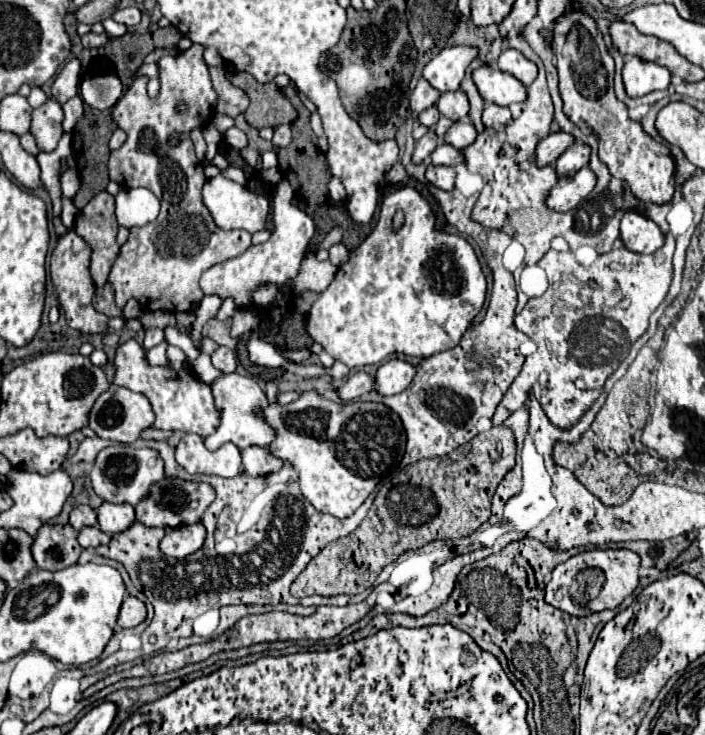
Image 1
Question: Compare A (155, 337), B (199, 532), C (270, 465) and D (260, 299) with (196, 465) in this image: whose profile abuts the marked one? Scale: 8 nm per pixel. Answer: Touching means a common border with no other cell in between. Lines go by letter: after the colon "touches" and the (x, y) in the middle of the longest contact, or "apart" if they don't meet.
A: apart
B: apart
C: touches (241, 461)
D: apart

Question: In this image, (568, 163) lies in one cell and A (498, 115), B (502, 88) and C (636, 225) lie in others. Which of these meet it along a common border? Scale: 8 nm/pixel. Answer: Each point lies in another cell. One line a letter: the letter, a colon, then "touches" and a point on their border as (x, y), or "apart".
A: apart
B: apart
C: apart

